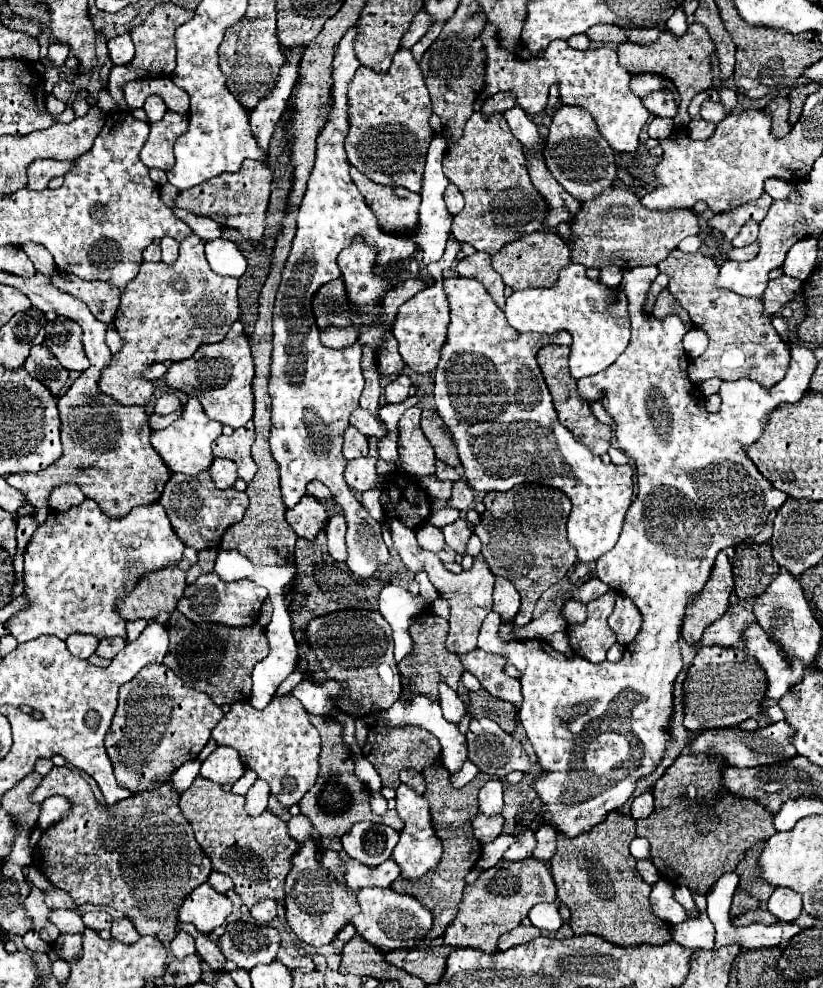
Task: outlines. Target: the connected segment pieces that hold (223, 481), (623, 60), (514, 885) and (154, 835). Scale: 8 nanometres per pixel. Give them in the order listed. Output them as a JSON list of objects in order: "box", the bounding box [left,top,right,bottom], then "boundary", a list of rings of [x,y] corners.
[{"box":[209,458,237,488],"boundary":[[[215,458],[209,472],[217,488],[229,488],[237,478],[237,466],[227,458]]]},{"box":[617,24,715,94],"boundary":[[[691,24],[683,38],[673,38],[669,32],[661,32],[659,40],[653,42],[651,46],[639,46],[639,44],[627,42],[627,44],[619,46],[617,54],[619,54],[619,64],[629,74],[661,74],[661,76],[669,78],[673,84],[687,84],[683,80],[695,78],[695,94],[697,94],[697,92],[713,86],[713,70],[711,70],[711,64],[707,64],[707,56],[713,54],[713,50],[715,50],[715,46],[713,46],[707,30],[701,24]]]},{"box":[443,858,555,954],"boundary":[[[527,858],[523,862],[501,860],[501,864],[485,870],[475,884],[465,886],[459,914],[453,924],[449,924],[443,940],[451,948],[475,948],[485,954],[497,954],[497,940],[501,934],[517,928],[535,904],[555,900],[555,884],[545,862],[533,858]]]},{"box":[31,766,211,944],"boundary":[[[53,766],[49,774],[43,776],[39,788],[31,795],[33,803],[42,803],[53,794],[61,794],[71,800],[71,814],[69,818],[55,828],[49,828],[43,832],[39,844],[35,846],[33,862],[35,868],[39,868],[39,862],[47,862],[49,866],[55,866],[53,874],[61,874],[63,884],[53,884],[55,888],[63,888],[69,892],[73,902],[77,906],[83,904],[95,904],[95,906],[113,906],[115,910],[123,912],[137,932],[141,936],[153,936],[161,940],[163,944],[169,944],[177,934],[177,910],[181,908],[183,900],[203,882],[207,882],[211,874],[211,860],[201,850],[193,836],[191,824],[185,820],[185,816],[179,810],[179,794],[171,792],[171,784],[163,784],[157,788],[157,792],[143,792],[131,798],[125,798],[117,802],[115,806],[103,806],[95,800],[91,786],[83,780],[83,776],[67,766]]]}]

